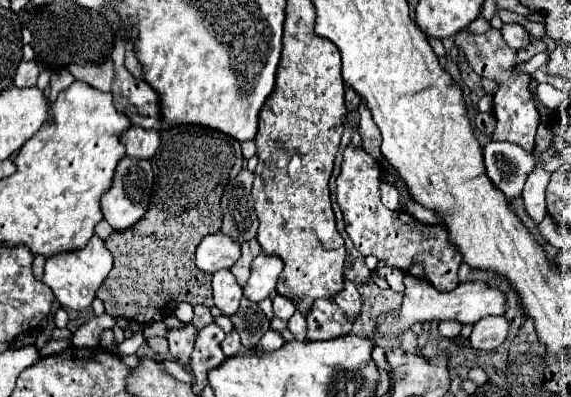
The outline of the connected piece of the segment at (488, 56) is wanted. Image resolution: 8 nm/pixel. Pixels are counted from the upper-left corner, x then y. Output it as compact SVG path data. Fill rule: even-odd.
M490 28L488 32L478 34L478 36L468 32L468 30L462 30L462 32L458 32L454 36L454 42L464 52L470 68L476 74L498 82L498 88L492 94L492 98L494 98L492 114L496 116L496 130L494 130L492 138L494 140L510 140L510 142L522 146L526 152L532 152L536 128L540 124L540 114L538 114L534 96L530 92L530 76L526 72L518 72L516 66L526 62L526 60L530 60L534 54L544 52L546 50L546 42L544 40L532 40L524 50L512 50L504 42L500 30L496 30L496 28Z

